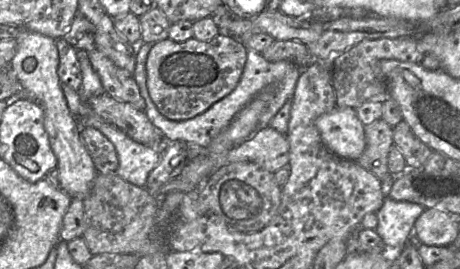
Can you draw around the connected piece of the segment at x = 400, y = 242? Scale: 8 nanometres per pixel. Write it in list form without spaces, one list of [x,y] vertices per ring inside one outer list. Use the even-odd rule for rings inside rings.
[[[385,196],[382,207],[375,213],[378,219],[375,229],[388,253],[398,252],[407,244],[415,221],[425,209],[417,203]]]

